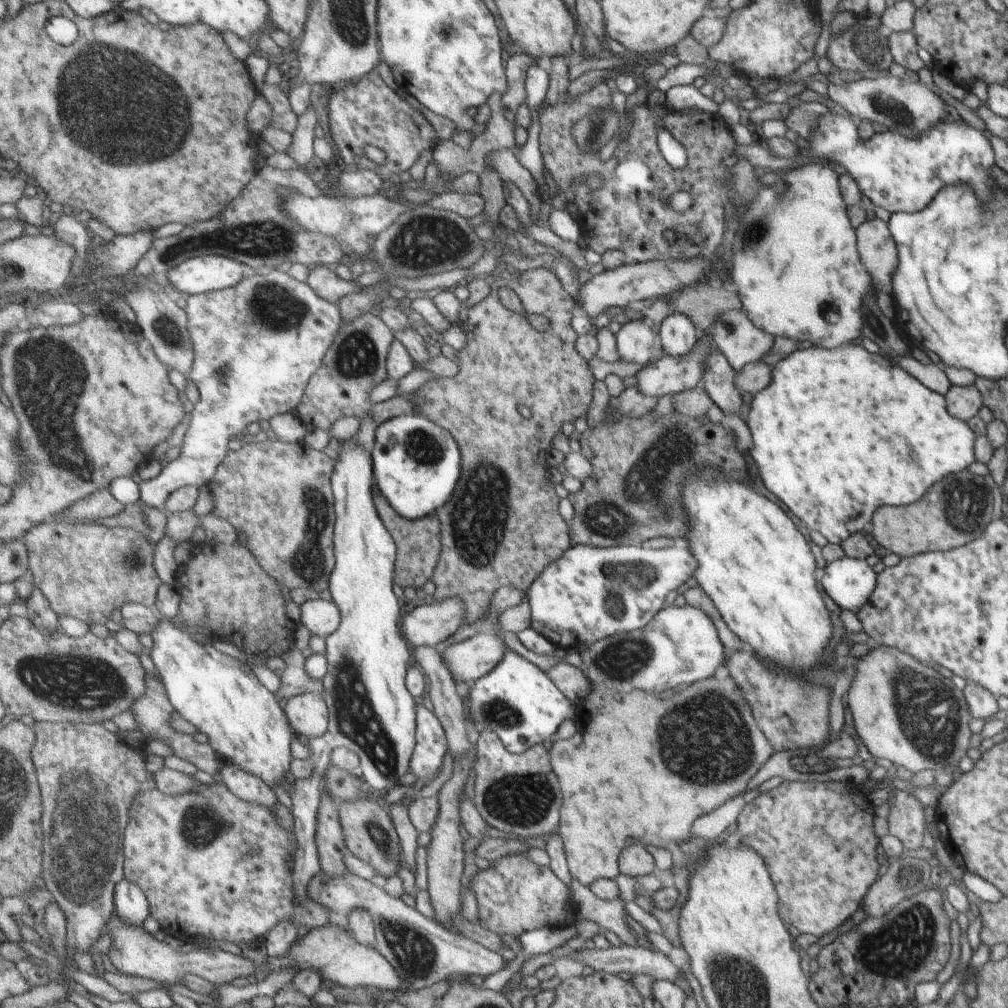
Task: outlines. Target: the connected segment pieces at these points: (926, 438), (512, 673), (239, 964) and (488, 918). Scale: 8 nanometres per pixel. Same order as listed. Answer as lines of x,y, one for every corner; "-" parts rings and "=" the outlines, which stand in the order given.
859,342
847,343
841,348
833,348
833,350
803,344
777,364
773,364
771,376
769,386
753,395
749,402
746,425
752,445
745,450
753,460
753,464
757,466
758,475
761,477
765,488
775,498
779,498
783,502
783,506
795,518
804,522
809,530
813,529
819,532
828,543
839,545
849,535
859,533
863,526
869,524
869,516
875,514
875,508
887,506
887,504
895,504
895,506
897,504
901,504
901,506
910,505
911,502
919,500
923,490
927,490
933,482
941,480
947,474
967,470
966,467
975,462
974,442
976,436
961,419
956,419
949,414
946,409
945,396
939,396
939,394
927,390
915,378
905,374
899,366
893,366
887,358
883,358
877,353
865,352
=
510,649
487,674
469,684
466,706
475,730
481,732
485,728
496,733
504,748
514,755
520,755
555,734
565,718
575,719
575,705
569,706
568,698
543,671
=
117,914
114,915
105,932
113,938
113,944
105,957
105,962
111,970
120,974
142,976
171,984
181,984
183,976
194,974
216,985
233,982
239,976
249,978
257,974
257,964
249,957
235,955
233,952
221,949
191,951
184,946
173,948
165,941
159,942
151,938
142,927
126,925
=
505,855
490,860
488,868
473,874
470,880
470,889
475,897
477,919
481,927
493,931
497,935
511,934
518,937
524,932
542,928
557,929
565,925
573,925
578,916
577,904
573,902
573,889
565,884
548,867
542,867
523,855

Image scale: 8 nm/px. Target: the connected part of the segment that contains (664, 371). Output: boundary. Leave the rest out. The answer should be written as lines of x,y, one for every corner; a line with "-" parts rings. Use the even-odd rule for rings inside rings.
709,332
699,333
692,351
680,357
663,355
635,374
636,385
644,395
655,398
693,388
700,384
704,359
713,350

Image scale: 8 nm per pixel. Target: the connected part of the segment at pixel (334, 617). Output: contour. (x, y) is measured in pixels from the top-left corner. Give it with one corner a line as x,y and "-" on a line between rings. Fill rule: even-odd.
309,601
301,608
300,622
313,634
327,638
339,628
342,616
335,601

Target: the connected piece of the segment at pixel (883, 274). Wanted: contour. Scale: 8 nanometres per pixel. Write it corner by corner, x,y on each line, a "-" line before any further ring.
877,217
857,226
857,252
861,252
861,264
867,268
873,288
891,294
891,276
897,266
897,252
887,226

